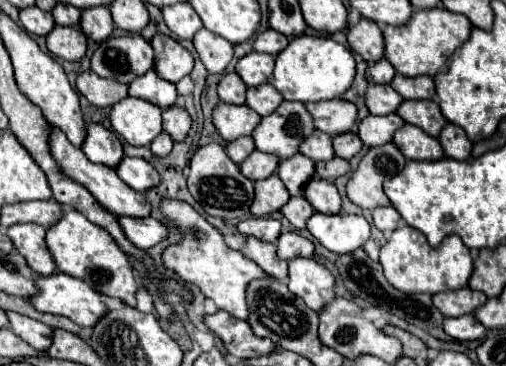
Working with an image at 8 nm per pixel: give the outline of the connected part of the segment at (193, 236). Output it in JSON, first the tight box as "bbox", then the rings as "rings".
{"bbox":[161,198,265,320],"rings":[[[163,198],[161,212],[167,220],[181,232],[181,240],[173,246],[167,246],[161,254],[163,266],[173,270],[183,282],[197,286],[205,298],[211,298],[217,308],[229,312],[235,318],[247,320],[247,302],[245,302],[245,288],[251,280],[265,276],[263,270],[241,252],[229,248],[223,240],[223,234],[215,226],[211,226],[191,204],[177,200],[177,198]]]}

